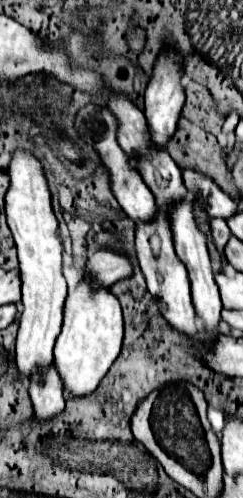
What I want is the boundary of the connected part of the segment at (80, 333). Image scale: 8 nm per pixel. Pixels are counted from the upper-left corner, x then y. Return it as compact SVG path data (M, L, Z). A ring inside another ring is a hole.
M85 277L73 291L69 291L65 301L63 329L55 345L55 367L63 381L63 391L67 397L91 395L113 361L121 351L123 341L123 317L117 297L109 289L93 291L89 279Z

